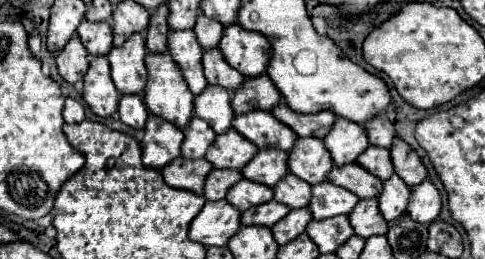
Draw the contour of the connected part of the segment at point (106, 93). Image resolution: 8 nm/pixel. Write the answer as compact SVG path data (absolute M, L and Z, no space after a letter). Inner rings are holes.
M94 57L84 77L84 101L98 117L110 117L118 109L120 93L114 89L110 77L110 63L106 57Z

